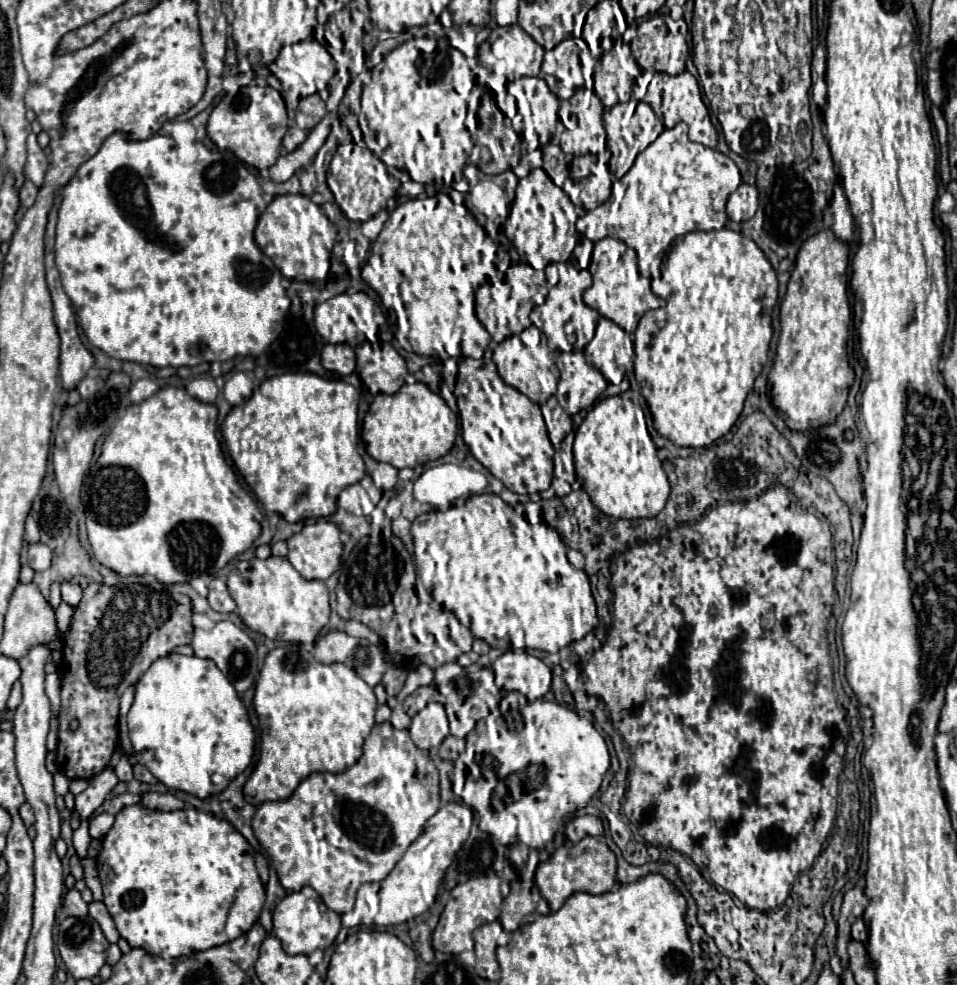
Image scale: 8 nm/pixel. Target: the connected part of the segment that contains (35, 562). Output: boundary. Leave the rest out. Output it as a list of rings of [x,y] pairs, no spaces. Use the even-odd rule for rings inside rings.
[[[31,543],[29,545],[29,567],[37,573],[37,571],[45,571],[51,565],[51,549],[45,543]]]

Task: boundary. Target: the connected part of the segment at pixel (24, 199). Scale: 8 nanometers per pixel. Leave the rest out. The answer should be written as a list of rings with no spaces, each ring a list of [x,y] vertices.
[[[27,179],[19,191],[19,199],[21,199],[21,207],[23,209],[29,209],[33,203],[35,203],[35,197],[37,197],[37,187]]]

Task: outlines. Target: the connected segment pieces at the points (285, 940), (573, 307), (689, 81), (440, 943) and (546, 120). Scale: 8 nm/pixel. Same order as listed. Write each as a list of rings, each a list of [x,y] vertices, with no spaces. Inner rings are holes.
[[[303,887],[299,893],[287,895],[273,913],[273,935],[283,943],[289,955],[309,955],[317,949],[327,949],[341,929],[341,917],[333,913],[313,887]]]
[[[555,263],[555,267],[557,267],[559,281],[549,287],[545,303],[532,310],[530,320],[549,341],[555,340],[555,338],[557,342],[559,340],[559,346],[549,346],[549,348],[562,352],[583,351],[585,345],[593,339],[597,317],[599,317],[599,313],[595,309],[587,307],[581,299],[583,291],[591,285],[591,273],[588,269],[579,271],[571,263]]]
[[[683,71],[681,75],[667,75],[667,73],[655,73],[651,83],[649,83],[649,89],[647,89],[647,95],[643,97],[643,101],[647,105],[651,105],[651,109],[661,117],[663,125],[667,129],[675,127],[679,121],[685,121],[687,123],[687,131],[689,131],[689,139],[691,141],[697,141],[697,143],[703,143],[707,147],[716,147],[717,145],[717,131],[709,119],[709,111],[701,99],[701,91],[699,91],[699,83],[697,79]]]
[[[493,871],[479,877],[472,877],[465,883],[459,883],[451,891],[451,897],[441,913],[439,925],[433,931],[433,949],[443,953],[453,953],[453,955],[465,949],[473,949],[473,937],[471,937],[473,929],[483,923],[491,923],[499,917],[504,895],[509,894],[510,890],[510,883],[503,882]]]
[[[523,77],[523,89],[531,103],[533,123],[539,135],[539,143],[545,145],[551,141],[557,125],[557,105],[559,99],[549,91],[543,79],[539,77]]]

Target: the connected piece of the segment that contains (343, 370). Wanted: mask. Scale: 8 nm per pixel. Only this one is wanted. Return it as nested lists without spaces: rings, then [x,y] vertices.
[[[325,345],[321,353],[325,369],[339,375],[351,375],[355,371],[355,351],[349,345]]]

